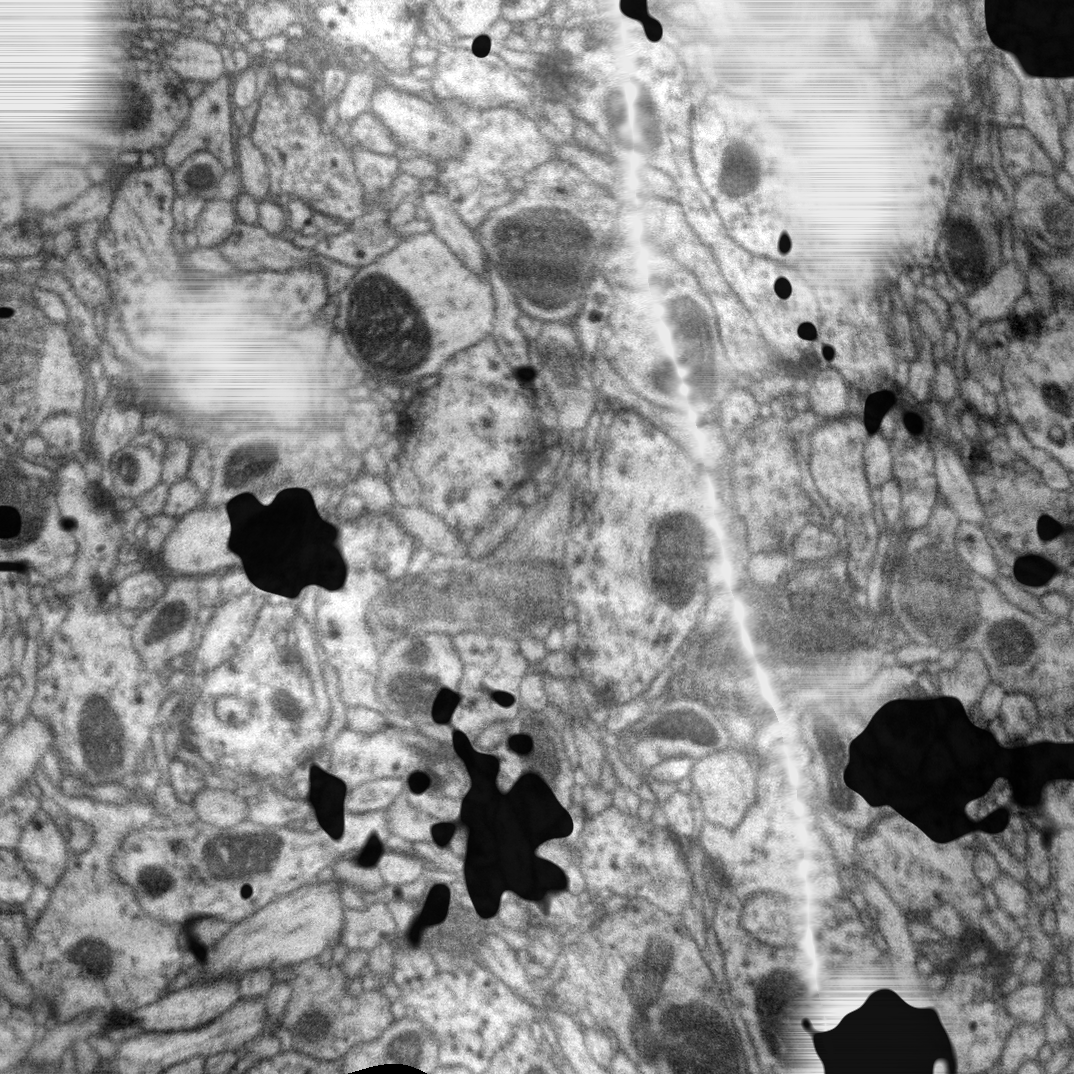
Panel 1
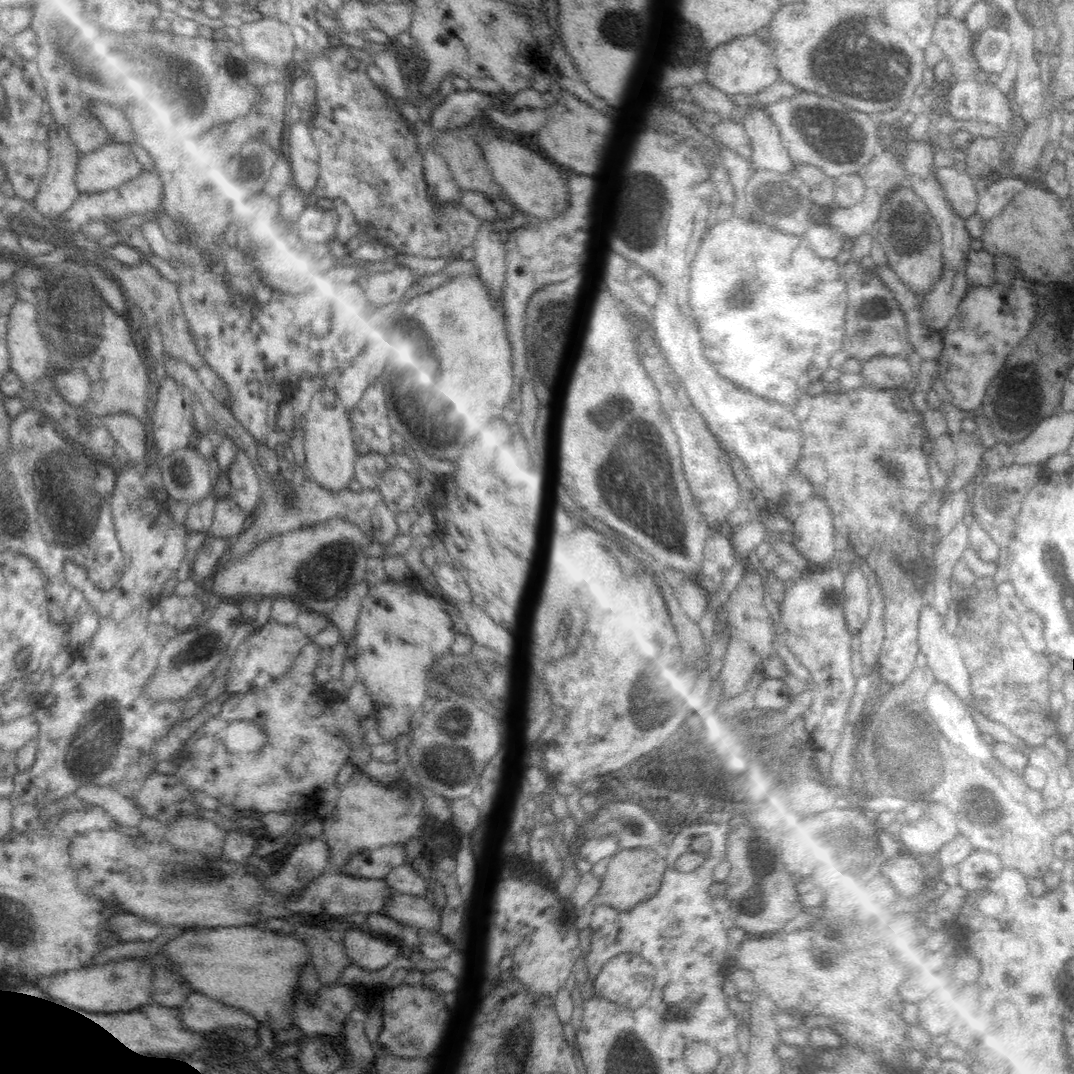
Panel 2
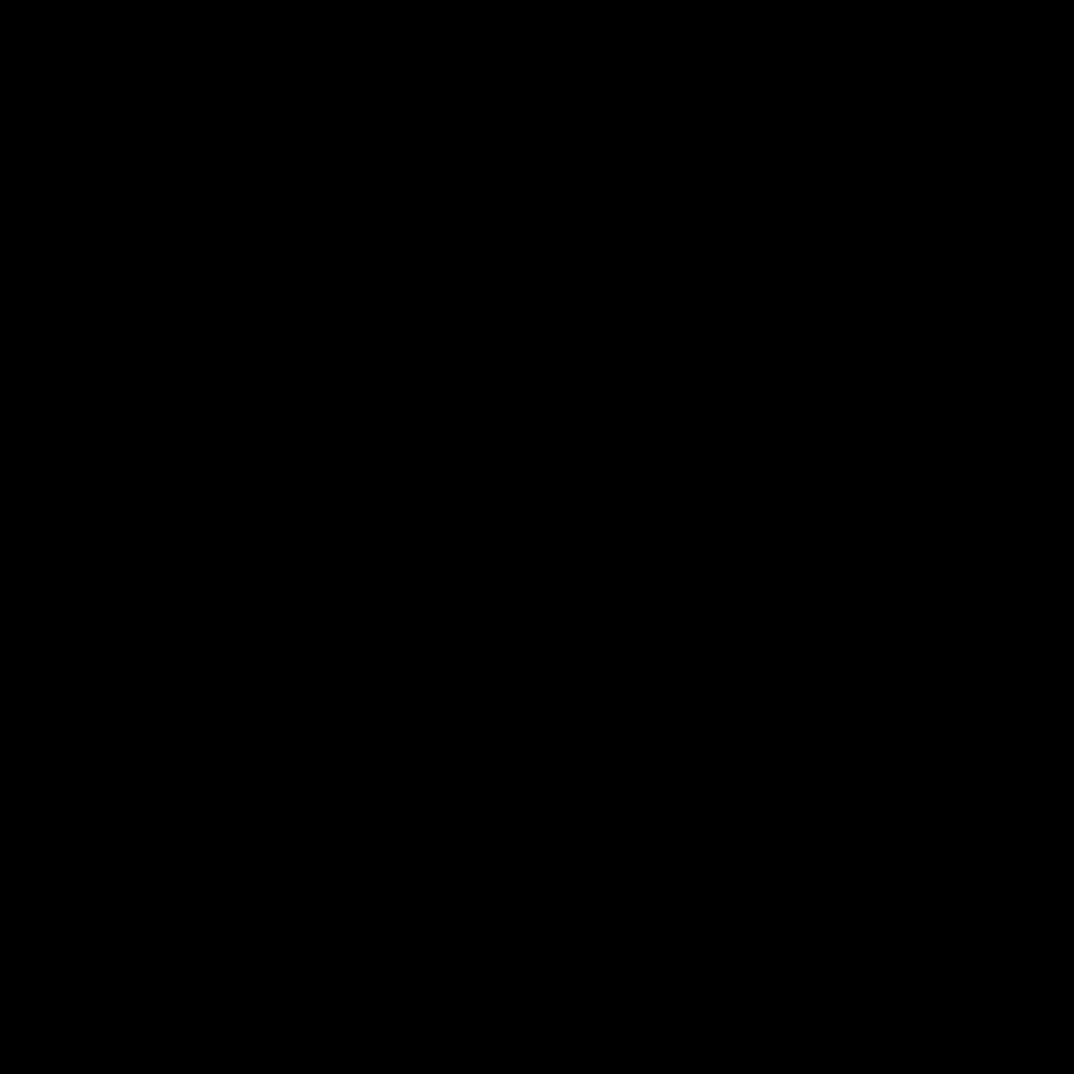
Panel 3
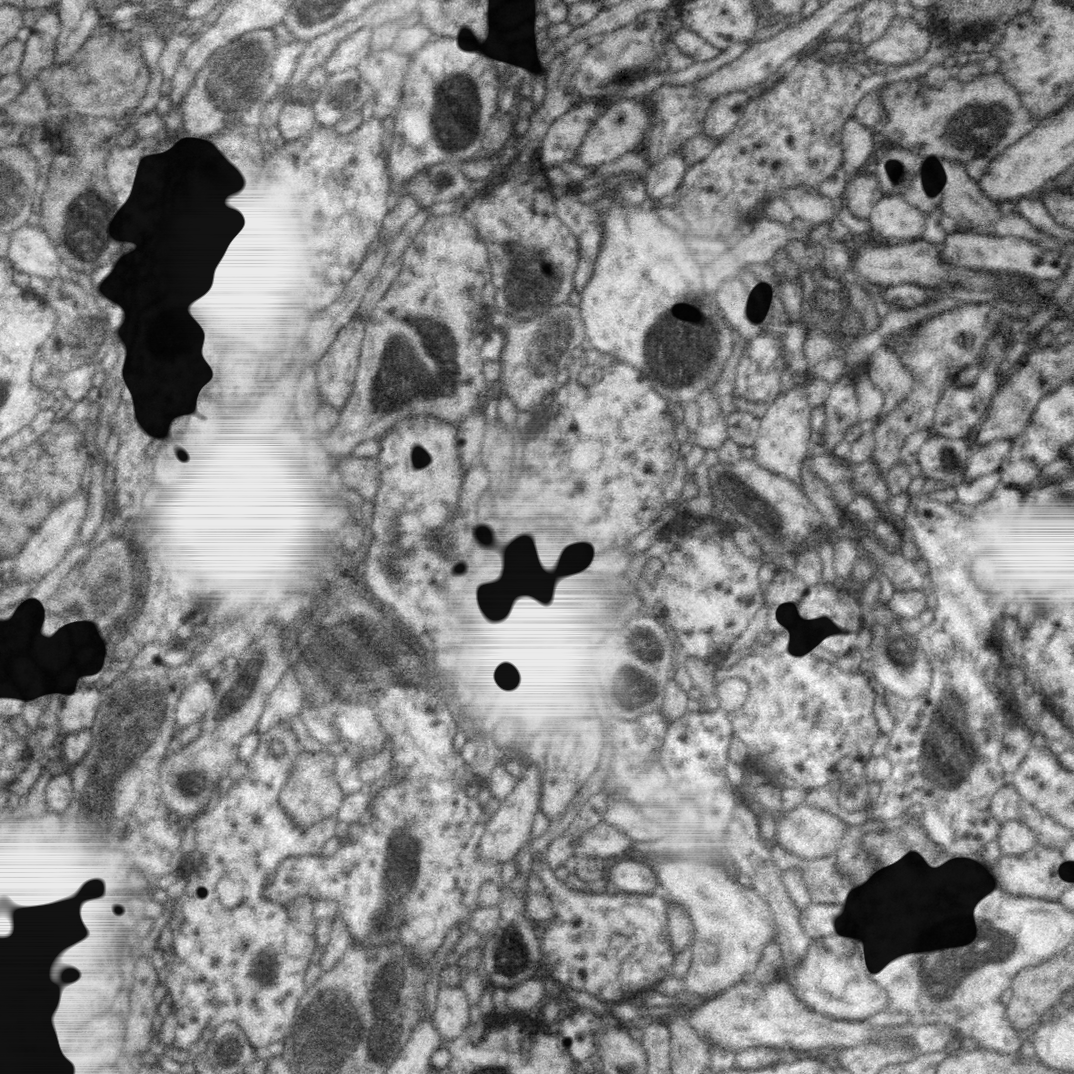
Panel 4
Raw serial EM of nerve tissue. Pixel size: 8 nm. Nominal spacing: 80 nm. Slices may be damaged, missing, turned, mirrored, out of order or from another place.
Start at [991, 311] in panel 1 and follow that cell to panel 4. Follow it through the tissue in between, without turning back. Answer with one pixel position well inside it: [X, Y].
[31, 252]

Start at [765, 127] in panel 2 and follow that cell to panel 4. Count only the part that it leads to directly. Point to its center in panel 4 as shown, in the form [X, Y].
[355, 48]

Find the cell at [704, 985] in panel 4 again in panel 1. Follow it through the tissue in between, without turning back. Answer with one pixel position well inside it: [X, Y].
[301, 925]

